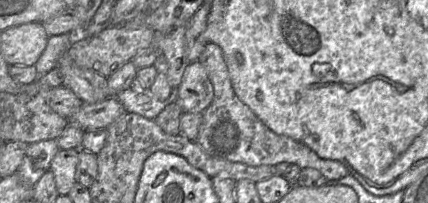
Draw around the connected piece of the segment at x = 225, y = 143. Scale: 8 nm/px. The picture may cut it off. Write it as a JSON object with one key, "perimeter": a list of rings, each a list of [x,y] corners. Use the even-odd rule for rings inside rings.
{"perimeter":[[[208,42],[198,61],[206,69],[214,89],[211,104],[202,112],[202,122],[195,140],[209,155],[250,166],[293,163],[301,169],[314,168],[328,180],[338,180],[349,174],[341,162],[323,159],[307,145],[270,130],[235,94],[223,52],[217,44]]]}

